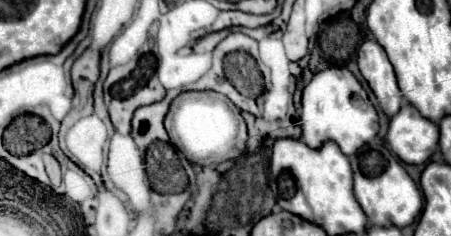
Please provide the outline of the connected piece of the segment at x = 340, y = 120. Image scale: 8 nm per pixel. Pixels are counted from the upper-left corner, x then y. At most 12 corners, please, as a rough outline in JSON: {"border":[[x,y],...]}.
{"border":[[346,66],[302,92],[302,138],[346,156],[378,134],[378,114]]}

